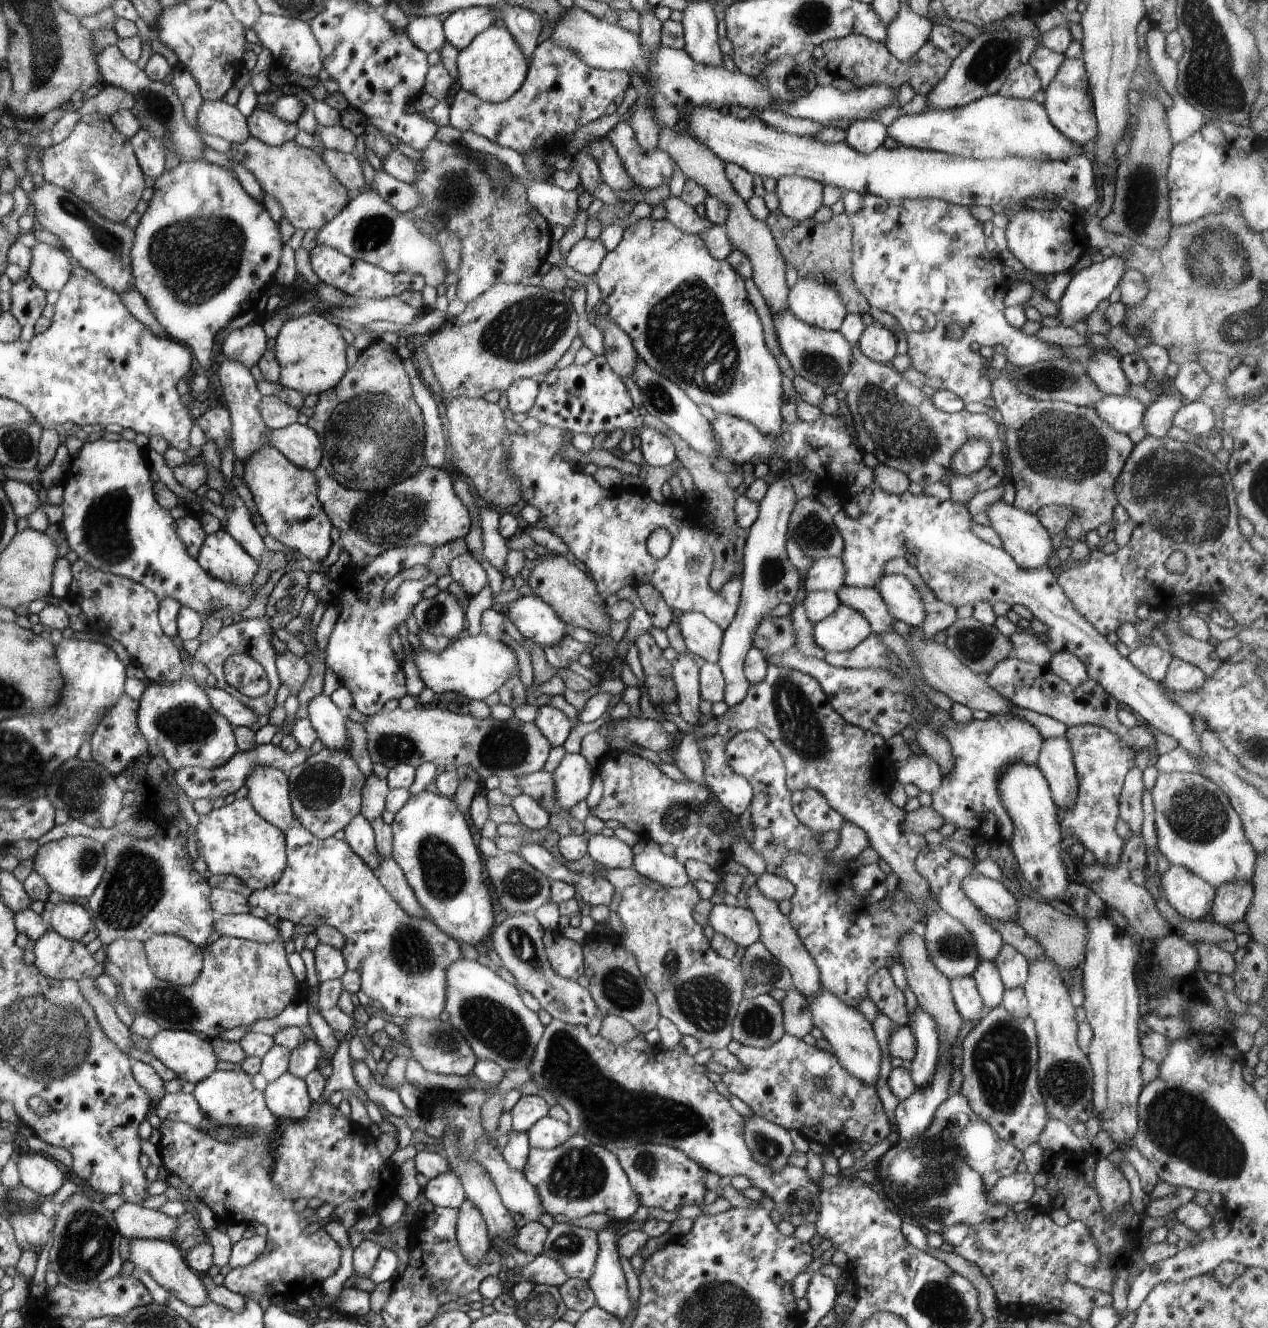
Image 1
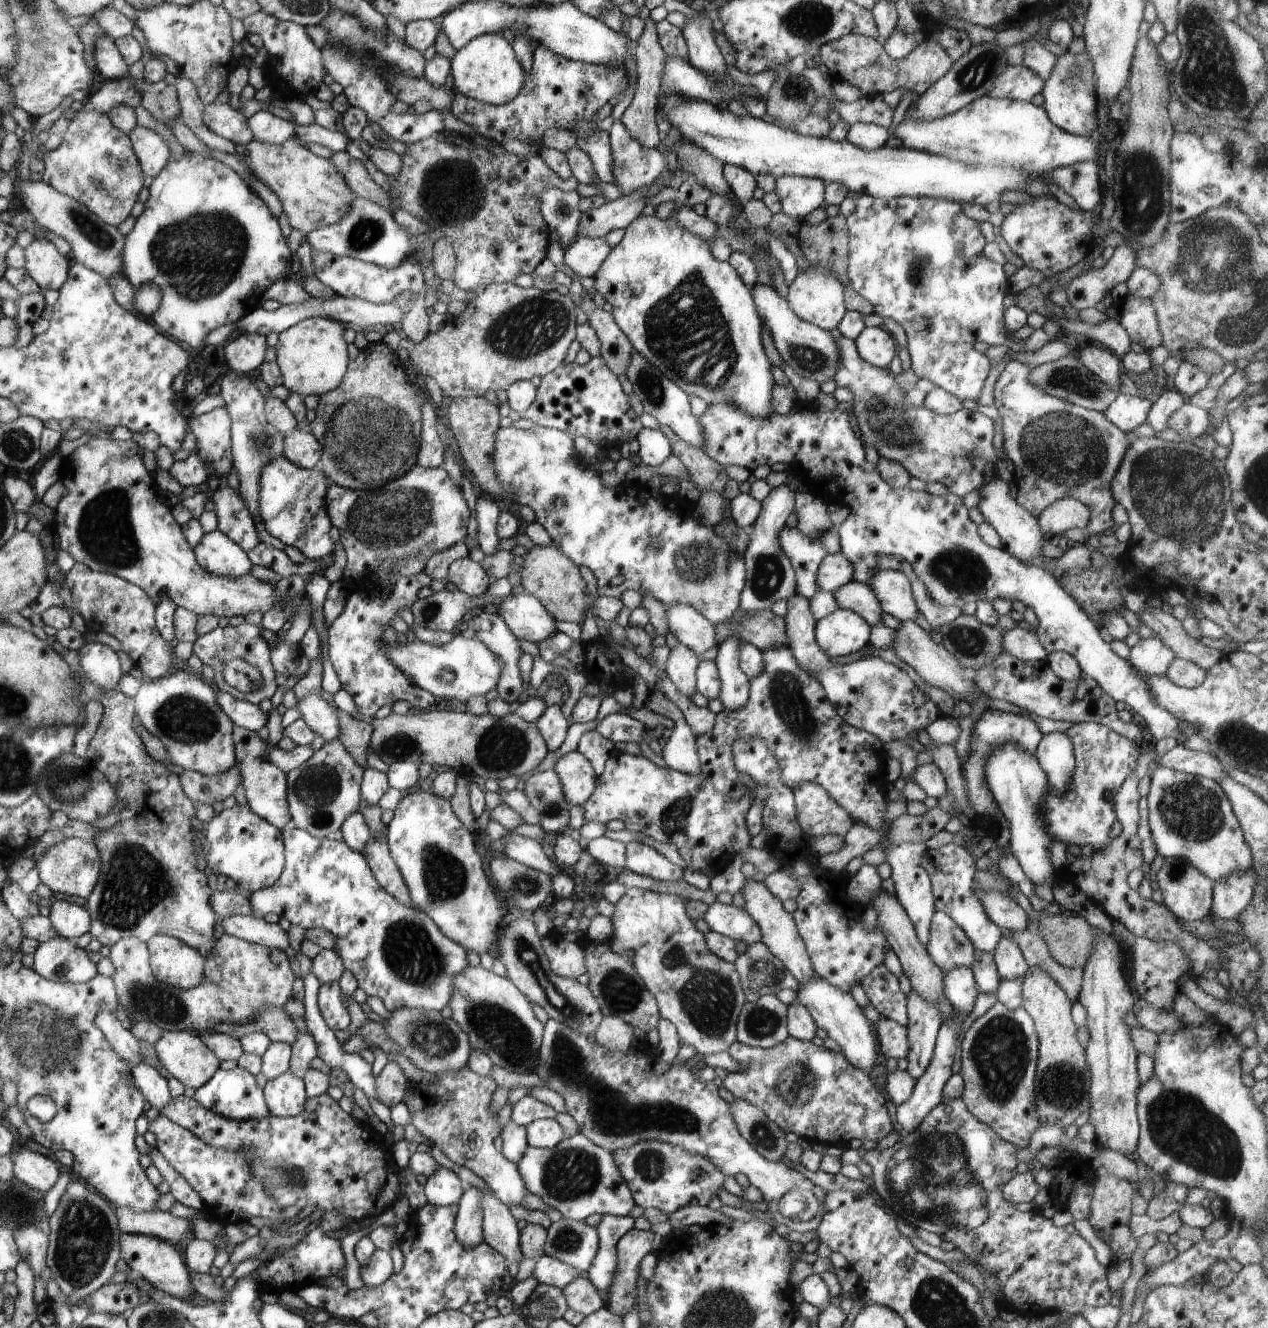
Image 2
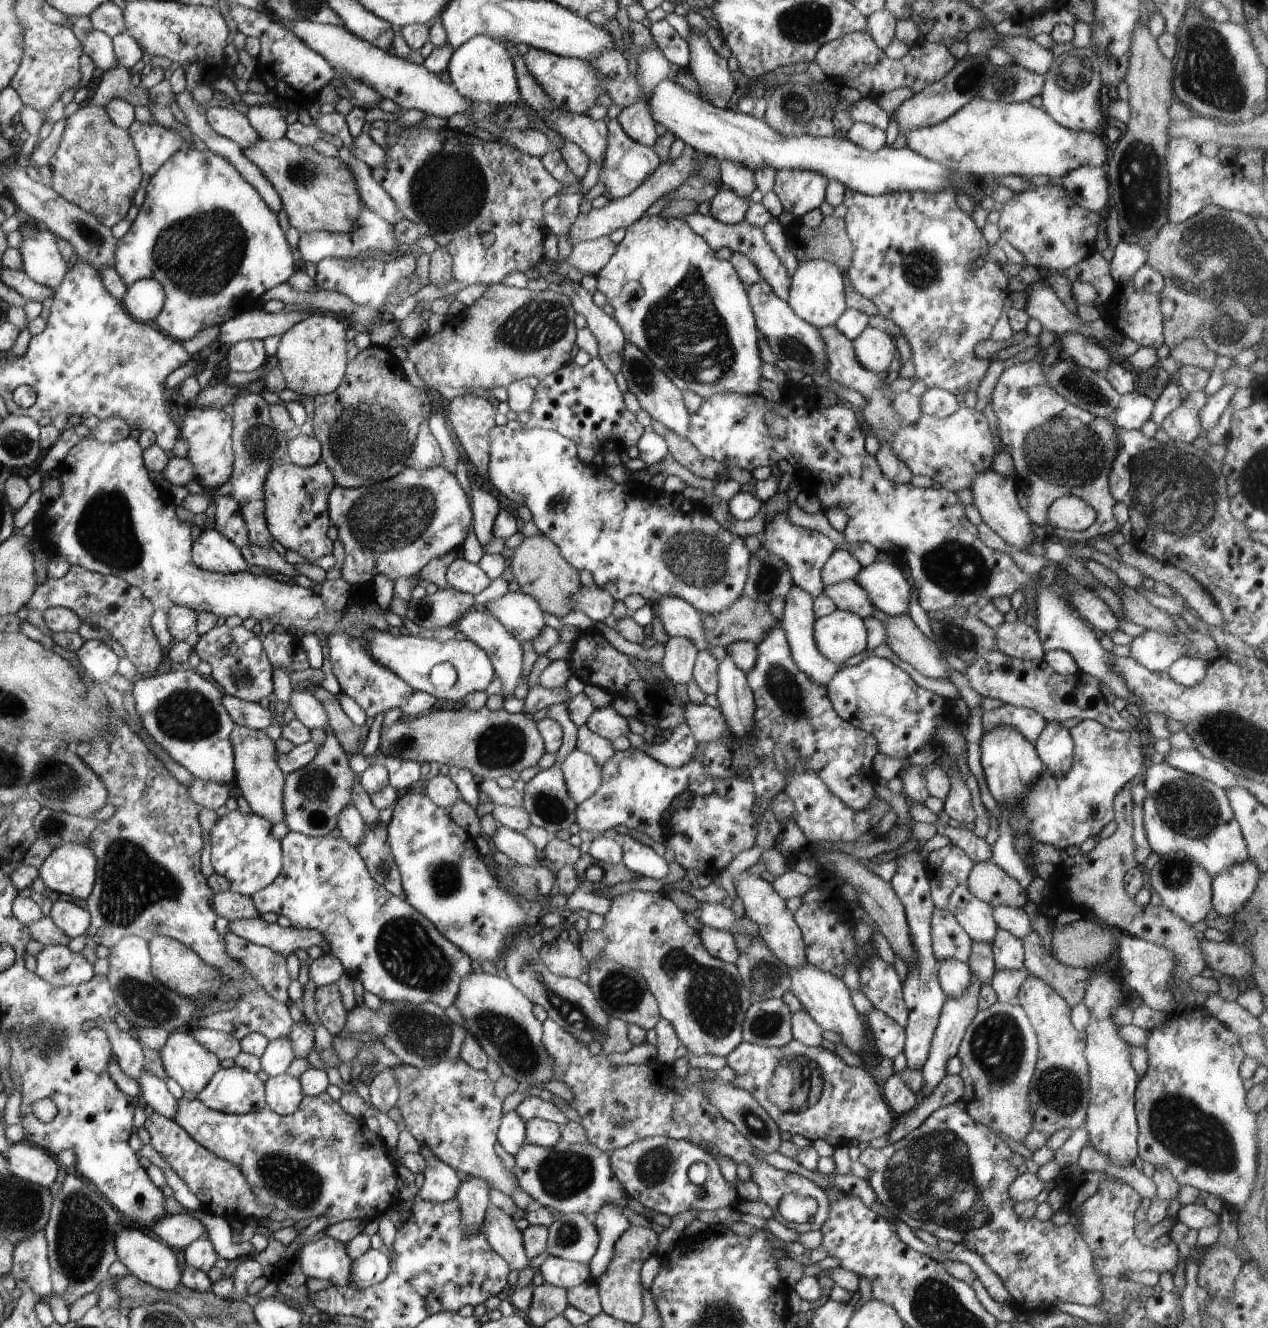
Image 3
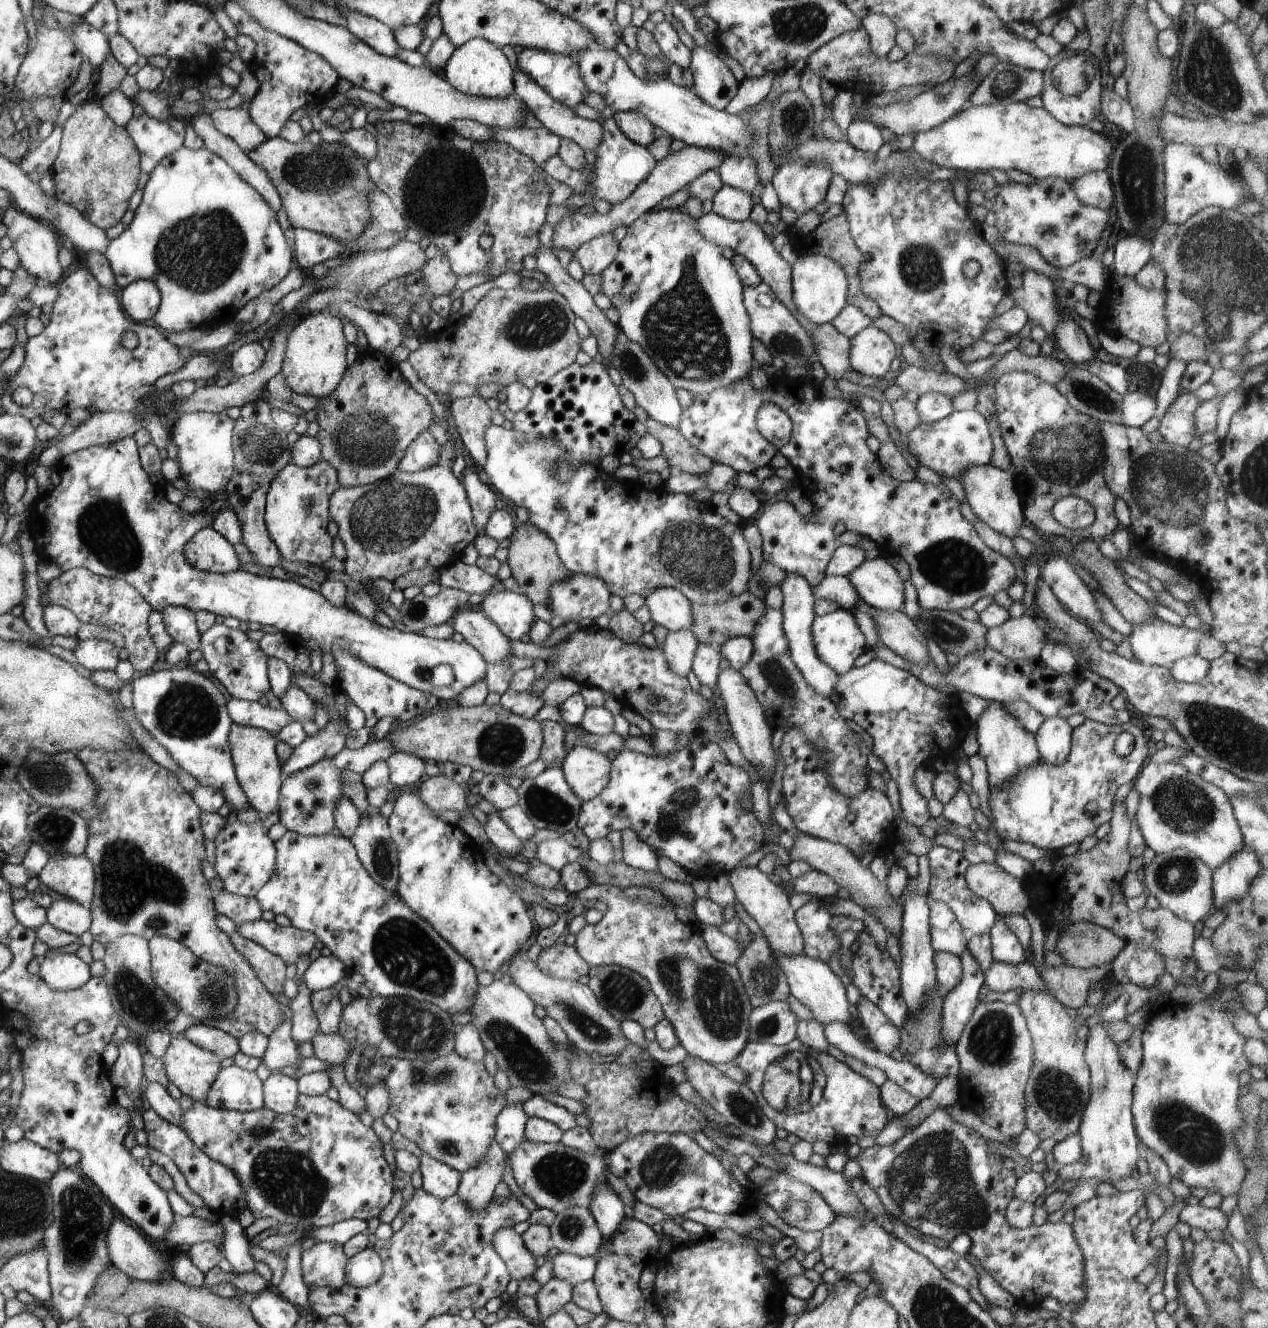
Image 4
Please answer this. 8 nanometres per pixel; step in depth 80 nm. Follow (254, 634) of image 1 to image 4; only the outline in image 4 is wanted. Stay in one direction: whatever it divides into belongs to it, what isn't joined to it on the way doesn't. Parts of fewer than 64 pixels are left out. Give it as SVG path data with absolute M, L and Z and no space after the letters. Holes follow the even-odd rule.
M214 624L201 634L199 650L208 663L208 674L225 686L231 698L244 701L259 701L271 690L269 678L269 658L258 642L248 638L240 628L227 628L224 624Z

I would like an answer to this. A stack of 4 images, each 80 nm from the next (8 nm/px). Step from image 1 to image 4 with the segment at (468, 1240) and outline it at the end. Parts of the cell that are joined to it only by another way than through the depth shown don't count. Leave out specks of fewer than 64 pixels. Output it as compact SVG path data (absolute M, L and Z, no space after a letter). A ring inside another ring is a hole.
M494 1141L486 1160L482 1160L478 1168L461 1174L457 1194L474 1212L484 1210L495 1197L495 1189L503 1181L506 1160L504 1150Z

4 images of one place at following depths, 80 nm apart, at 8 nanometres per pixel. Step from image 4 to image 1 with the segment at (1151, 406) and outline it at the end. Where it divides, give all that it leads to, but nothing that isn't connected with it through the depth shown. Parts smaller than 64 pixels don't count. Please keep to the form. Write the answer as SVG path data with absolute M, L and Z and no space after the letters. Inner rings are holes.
M1105 395L1090 408L1094 408L1094 412L1116 432L1129 435L1142 425L1147 406L1127 395Z

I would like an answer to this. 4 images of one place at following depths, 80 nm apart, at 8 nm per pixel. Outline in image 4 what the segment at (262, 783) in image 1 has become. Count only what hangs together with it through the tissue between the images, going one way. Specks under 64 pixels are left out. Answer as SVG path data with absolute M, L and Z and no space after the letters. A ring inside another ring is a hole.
M235 725L229 734L229 744L232 746L232 756L236 766L237 780L249 800L249 806L266 819L270 814L279 812L281 788L284 786L284 770L276 755L277 738L265 729L250 725Z

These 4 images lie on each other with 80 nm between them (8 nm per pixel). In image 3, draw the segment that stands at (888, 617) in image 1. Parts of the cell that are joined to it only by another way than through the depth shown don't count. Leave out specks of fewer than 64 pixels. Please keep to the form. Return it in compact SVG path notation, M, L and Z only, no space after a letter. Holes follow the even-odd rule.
M852 579L825 586L823 594L834 602L837 609L852 612L864 620L872 617L876 609L868 592Z

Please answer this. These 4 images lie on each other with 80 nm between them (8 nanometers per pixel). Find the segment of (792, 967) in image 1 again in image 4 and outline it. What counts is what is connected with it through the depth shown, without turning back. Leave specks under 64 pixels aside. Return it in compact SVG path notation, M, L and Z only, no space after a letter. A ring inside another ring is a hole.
M739 866L729 873L729 882L737 895L739 908L745 918L756 926L765 937L770 949L780 956L798 956L804 953L804 940L795 920L789 896L756 866Z

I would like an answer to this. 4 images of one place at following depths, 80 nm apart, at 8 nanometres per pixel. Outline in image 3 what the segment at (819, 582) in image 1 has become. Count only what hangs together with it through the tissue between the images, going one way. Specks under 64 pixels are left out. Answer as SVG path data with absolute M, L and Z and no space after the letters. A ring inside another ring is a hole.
M835 550L822 566L822 582L824 586L832 586L838 582L854 580L862 568L860 562L848 550Z

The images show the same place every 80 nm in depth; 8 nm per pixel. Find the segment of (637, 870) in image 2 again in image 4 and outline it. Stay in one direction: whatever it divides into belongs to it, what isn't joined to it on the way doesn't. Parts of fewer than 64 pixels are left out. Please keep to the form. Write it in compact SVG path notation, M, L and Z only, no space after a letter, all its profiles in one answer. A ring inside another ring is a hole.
M632 828L622 830L620 834L622 834L622 860L627 866L646 872L659 871L659 854L654 848L639 839Z

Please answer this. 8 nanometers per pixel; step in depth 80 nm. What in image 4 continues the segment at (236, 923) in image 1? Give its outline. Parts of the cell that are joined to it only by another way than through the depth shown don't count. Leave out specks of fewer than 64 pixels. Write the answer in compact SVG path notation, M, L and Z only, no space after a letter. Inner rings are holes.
M262 919L238 924L236 932L246 940L264 945L286 964L297 964L300 956L309 955L318 941L314 932L305 932L294 927L284 928L274 921L266 922Z

